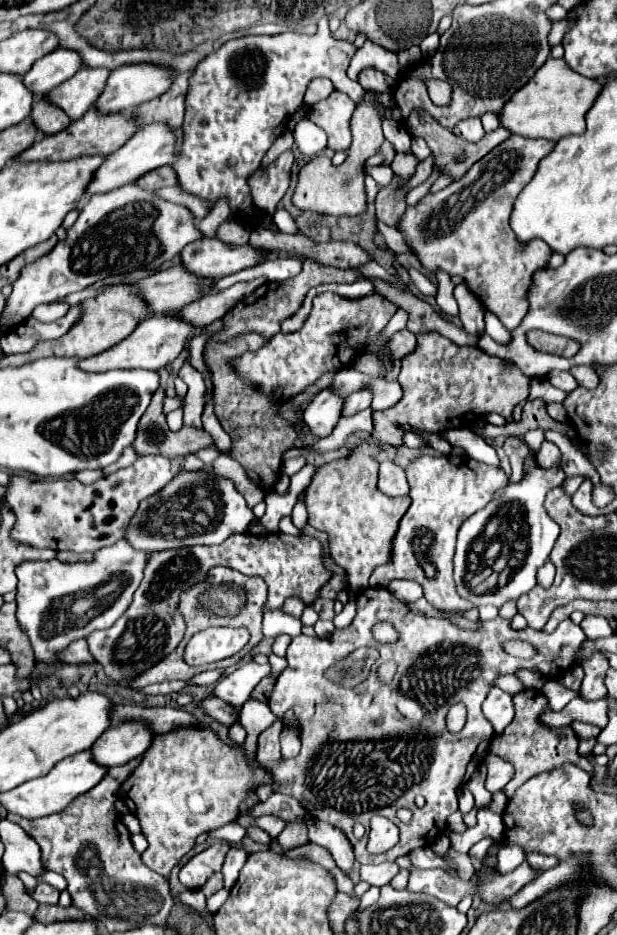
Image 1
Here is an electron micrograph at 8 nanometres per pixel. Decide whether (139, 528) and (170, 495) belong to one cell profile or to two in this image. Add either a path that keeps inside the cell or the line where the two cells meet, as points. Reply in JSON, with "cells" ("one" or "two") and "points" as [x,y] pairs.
{"cells":"one","points":[[162,516]]}

